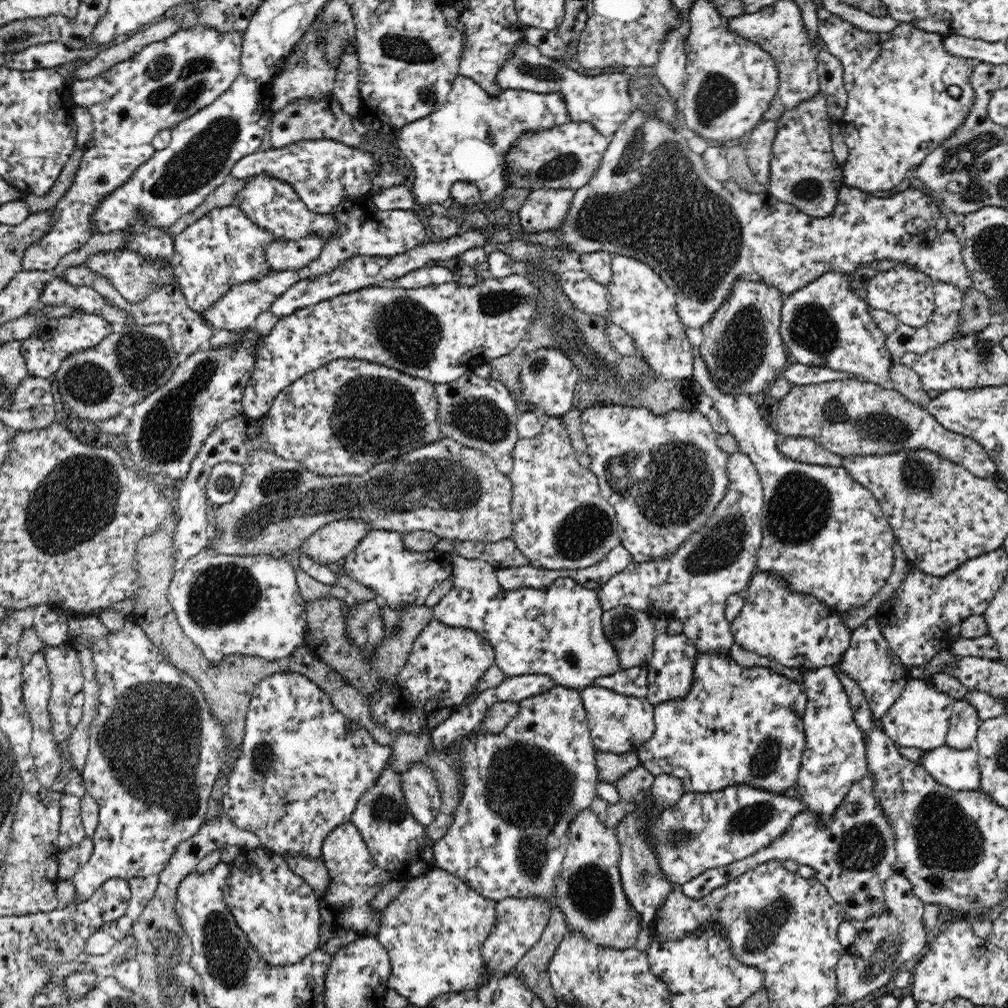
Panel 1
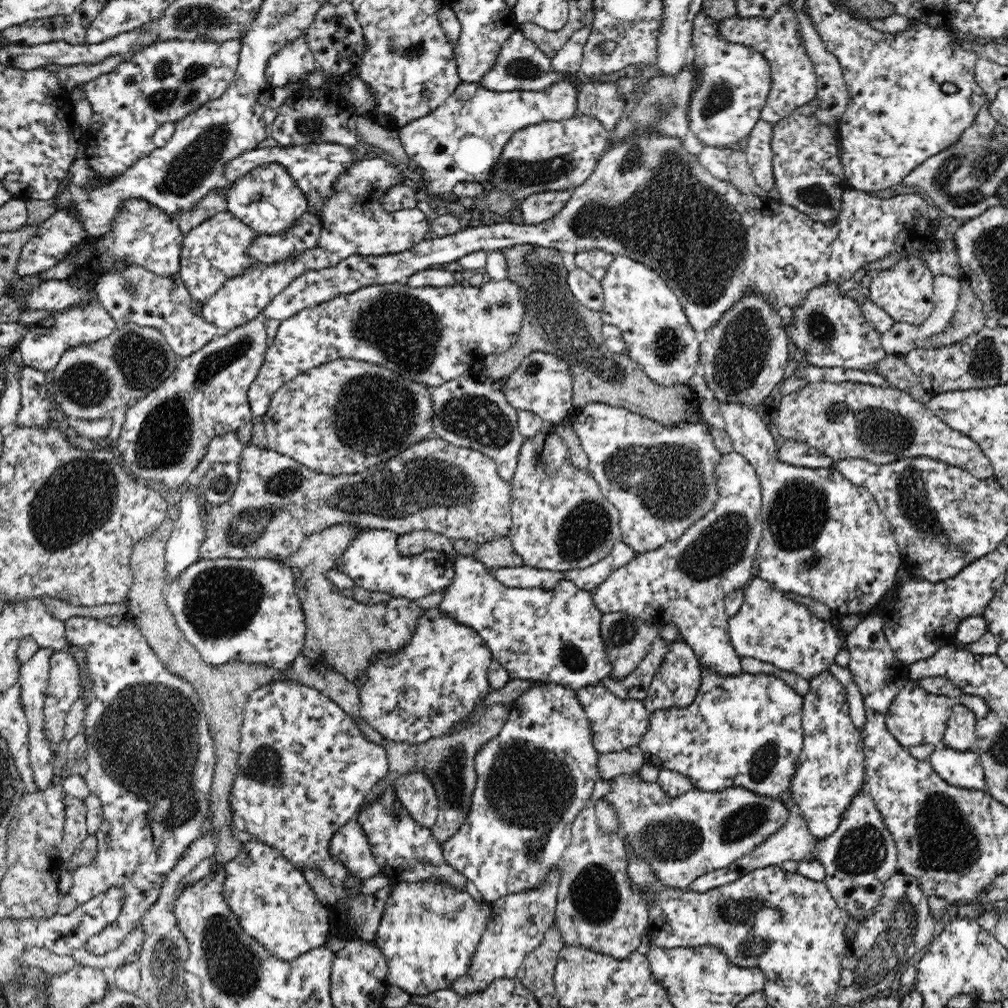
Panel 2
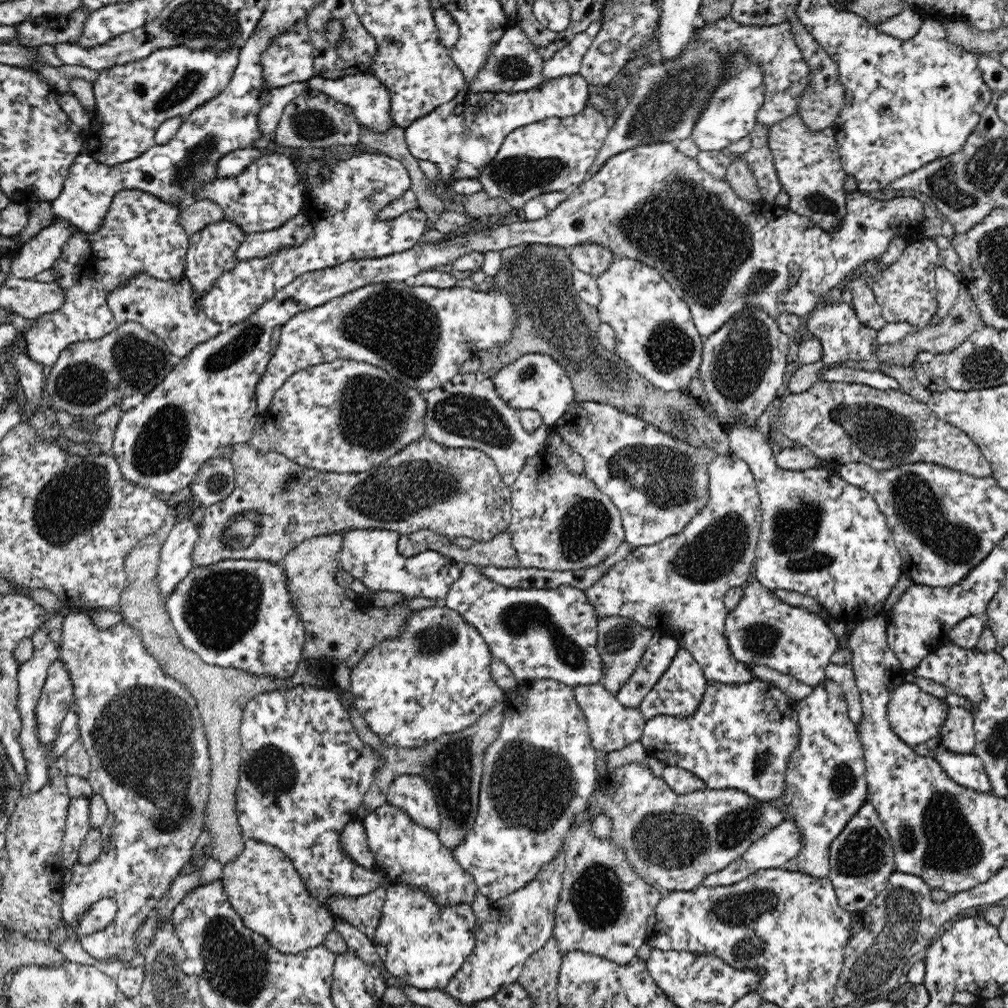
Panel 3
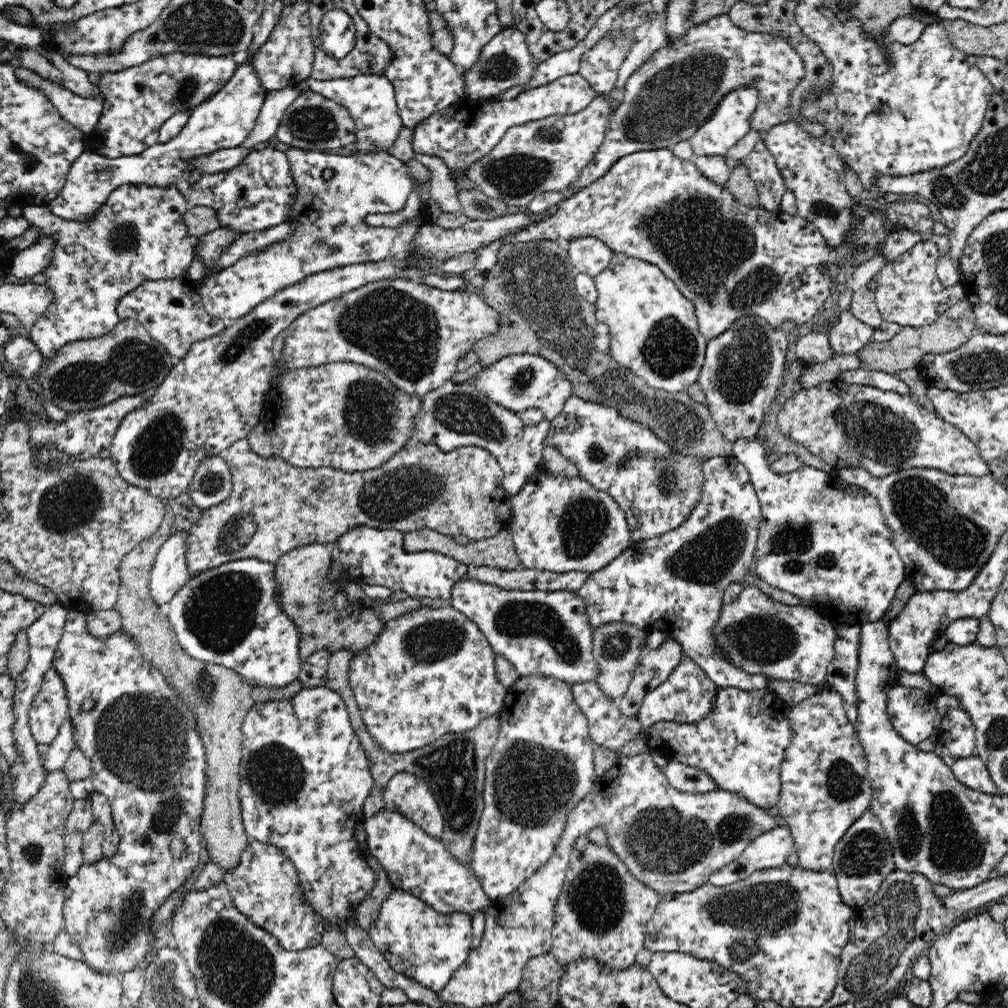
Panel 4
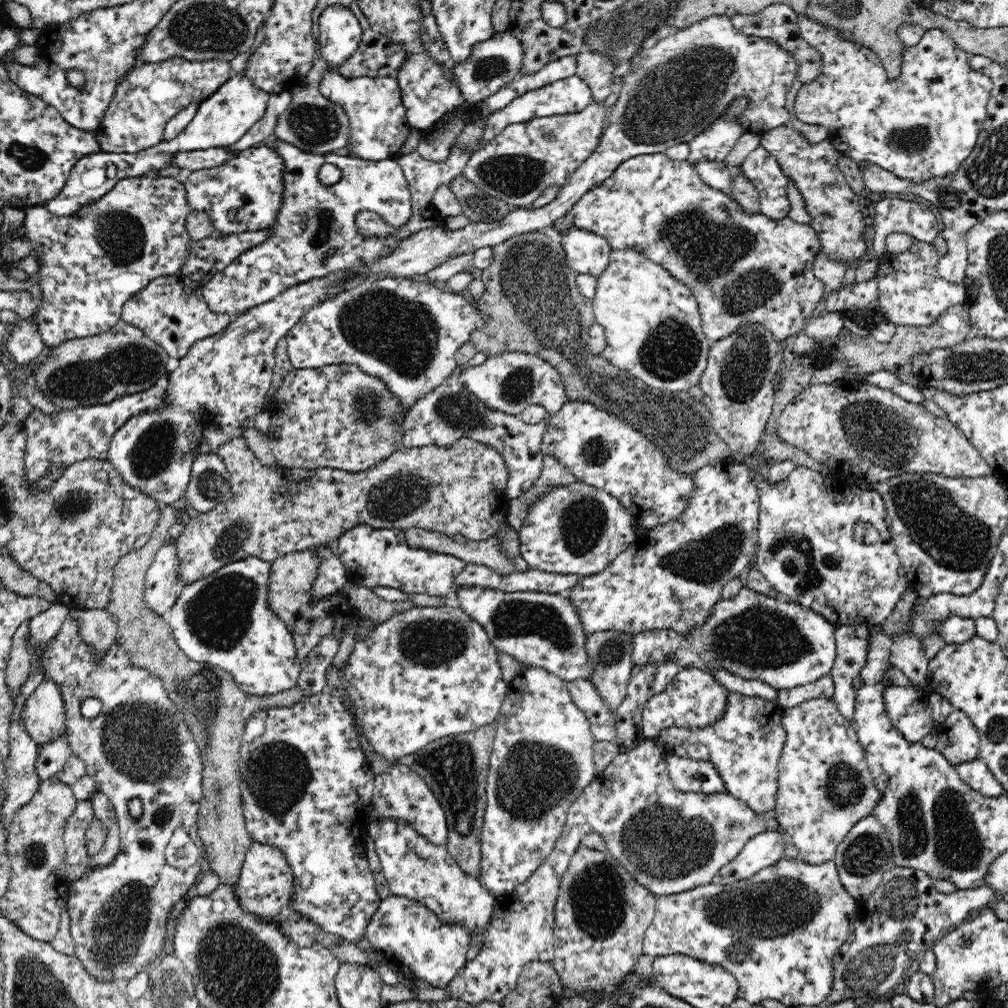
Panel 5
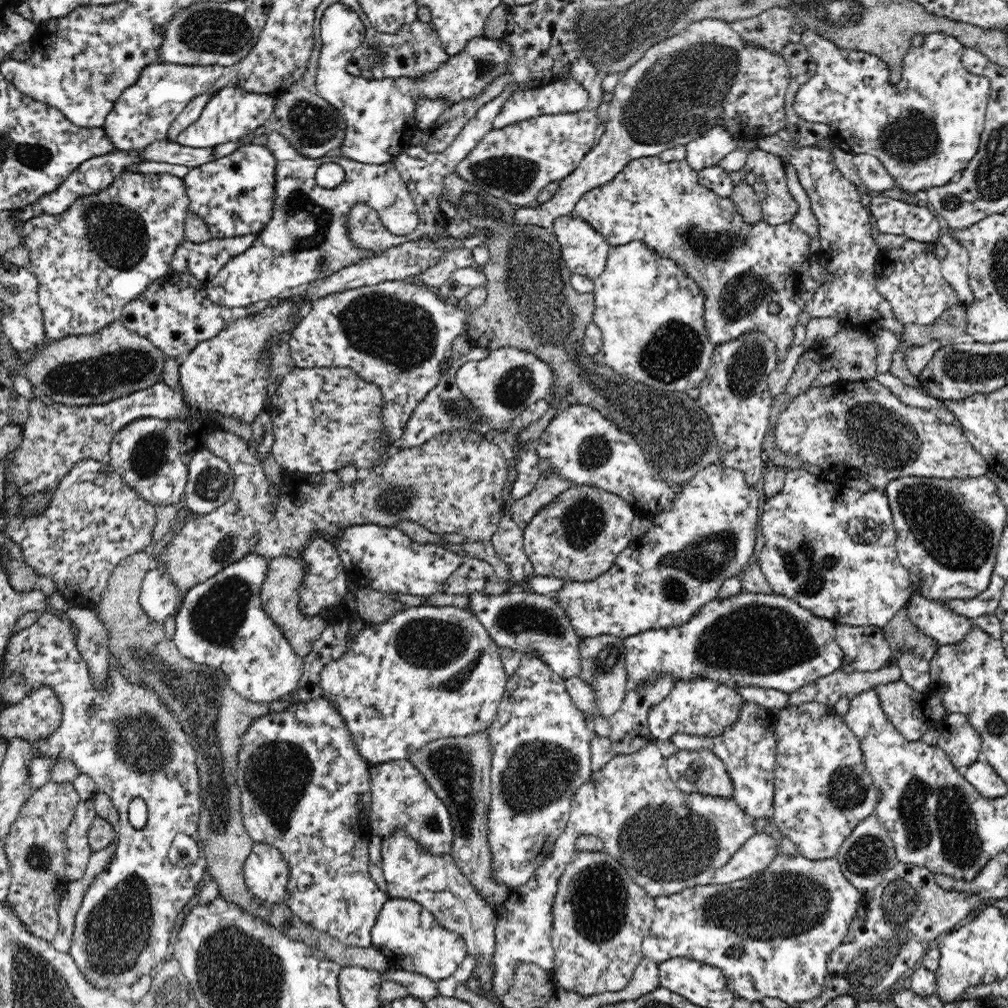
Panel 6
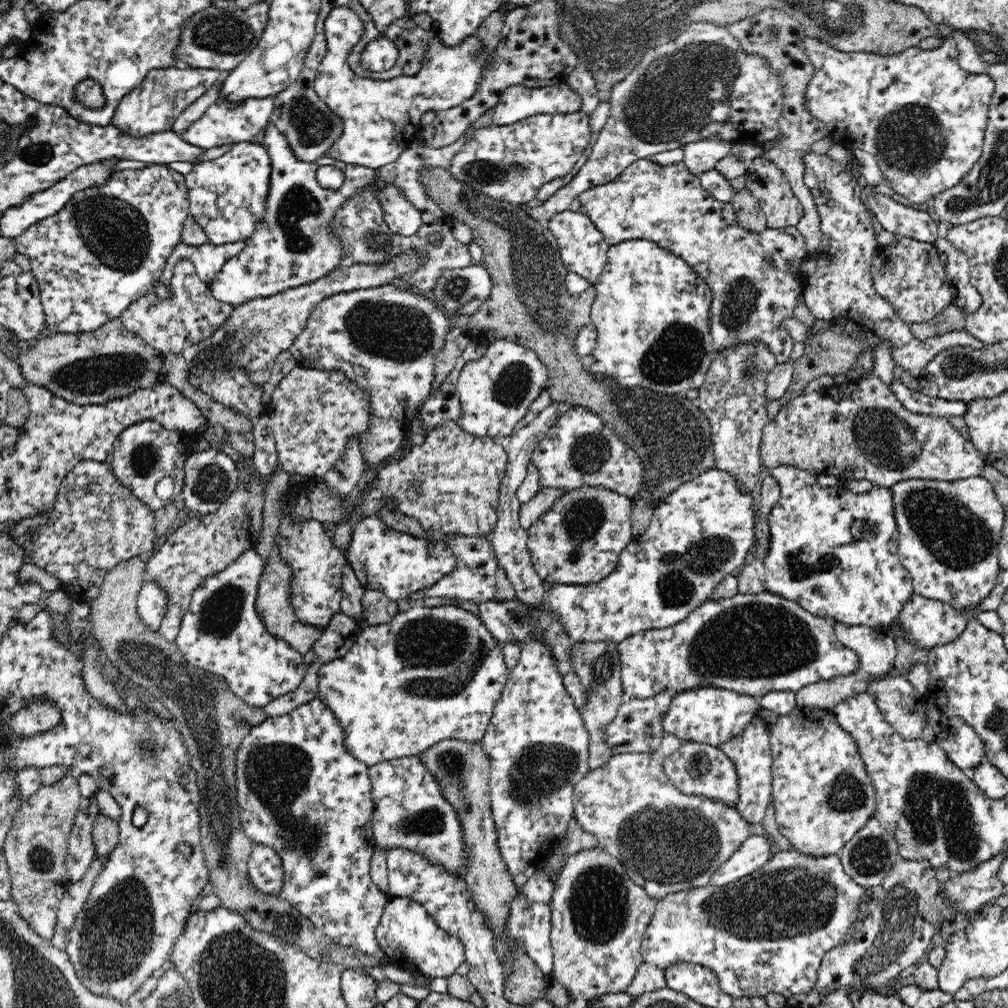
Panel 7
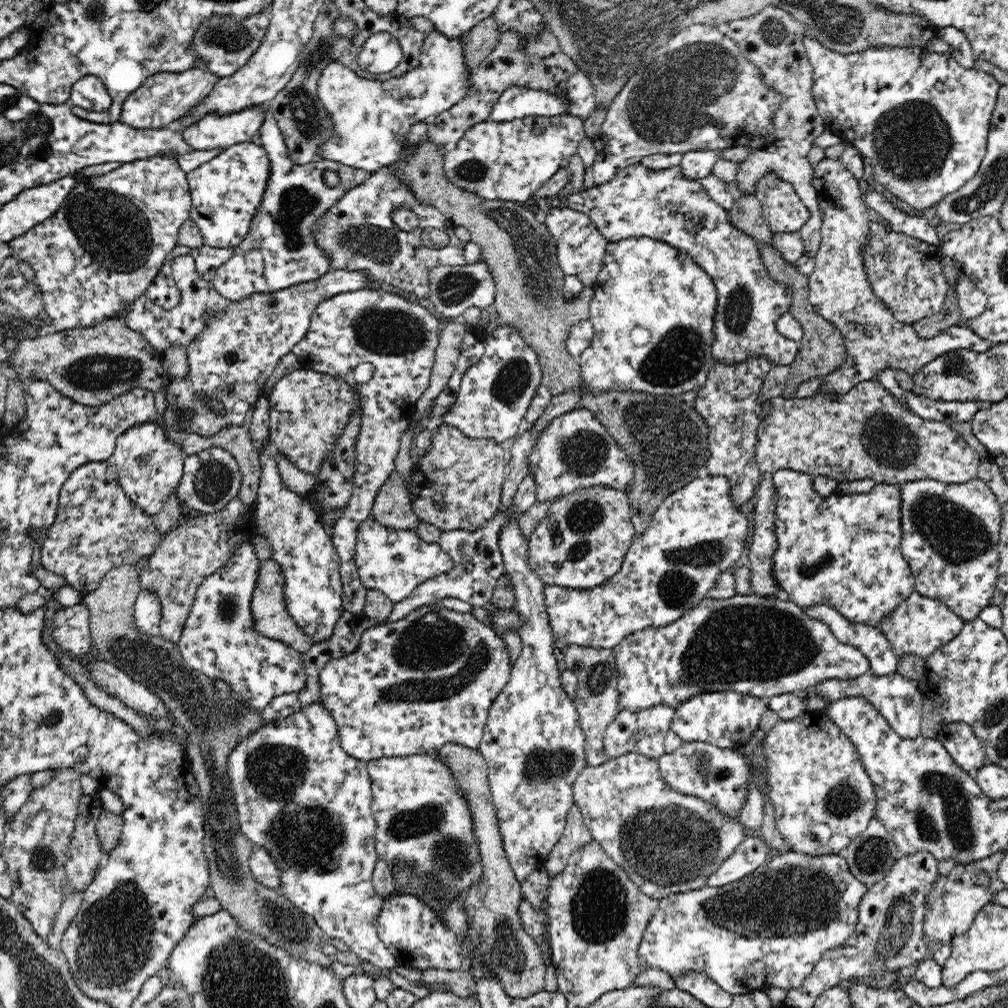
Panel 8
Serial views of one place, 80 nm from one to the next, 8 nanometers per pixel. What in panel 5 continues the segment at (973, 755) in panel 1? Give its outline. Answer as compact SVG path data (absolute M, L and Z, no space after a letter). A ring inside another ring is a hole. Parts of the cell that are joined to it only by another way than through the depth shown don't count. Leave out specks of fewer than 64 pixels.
M979 757L956 764L956 771L962 781L983 796L998 797L1004 792L1002 785L996 781L992 771Z

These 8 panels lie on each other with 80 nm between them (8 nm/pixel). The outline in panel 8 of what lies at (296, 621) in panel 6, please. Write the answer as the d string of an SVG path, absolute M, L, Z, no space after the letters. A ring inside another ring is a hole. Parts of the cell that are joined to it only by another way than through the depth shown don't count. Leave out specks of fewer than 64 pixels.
M273 558L261 561L261 567L257 578L256 588L253 592L251 600L252 616L255 620L257 631L272 638L274 640L281 640L289 647L301 652L302 654L308 652L310 647L315 643L313 638L300 628L295 622L288 609L286 608L286 601L284 598L285 576L283 575L283 568L280 568L278 561Z

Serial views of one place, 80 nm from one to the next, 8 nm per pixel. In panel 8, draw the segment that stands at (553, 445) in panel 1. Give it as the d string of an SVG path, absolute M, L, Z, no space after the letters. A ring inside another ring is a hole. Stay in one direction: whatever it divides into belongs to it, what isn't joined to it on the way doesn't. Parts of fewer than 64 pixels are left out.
M602 485L580 488L556 499L547 516L534 526L528 538L528 560L532 570L545 585L592 588L604 584L604 581L620 570L624 554L635 535L631 504L626 492Z

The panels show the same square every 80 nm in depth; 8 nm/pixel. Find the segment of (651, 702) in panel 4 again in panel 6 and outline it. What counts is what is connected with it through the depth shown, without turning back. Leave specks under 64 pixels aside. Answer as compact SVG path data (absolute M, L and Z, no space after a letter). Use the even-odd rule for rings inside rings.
M697 677L675 682L672 691L660 702L648 708L648 731L655 741L665 741L677 733L717 736L738 721L742 696L728 685Z

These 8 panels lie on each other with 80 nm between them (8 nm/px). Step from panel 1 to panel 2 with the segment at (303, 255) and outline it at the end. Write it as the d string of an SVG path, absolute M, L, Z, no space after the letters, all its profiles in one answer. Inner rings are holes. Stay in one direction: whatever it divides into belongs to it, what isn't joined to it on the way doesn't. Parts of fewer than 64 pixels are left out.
M304 214L299 225L281 235L258 235L248 248L256 261L264 264L295 261L306 250L314 250L320 244L321 221L318 215Z

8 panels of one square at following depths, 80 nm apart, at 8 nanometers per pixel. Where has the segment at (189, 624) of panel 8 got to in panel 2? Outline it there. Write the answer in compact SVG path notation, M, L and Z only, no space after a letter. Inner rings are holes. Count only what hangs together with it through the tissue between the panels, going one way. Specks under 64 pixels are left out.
M267 557L198 558L169 582L165 601L186 640L196 647L208 665L218 667L231 661L260 662L284 671L304 648L305 614L297 595L295 574L288 561L281 563Z

